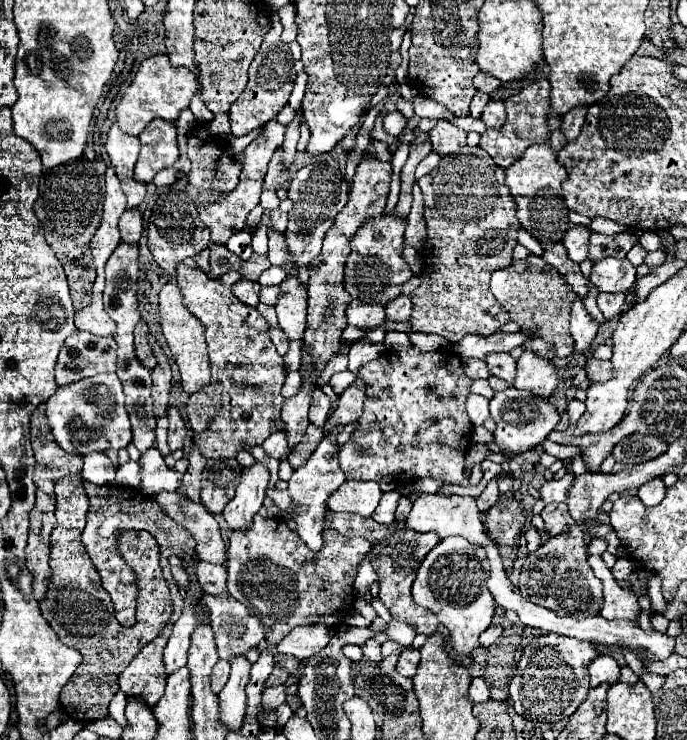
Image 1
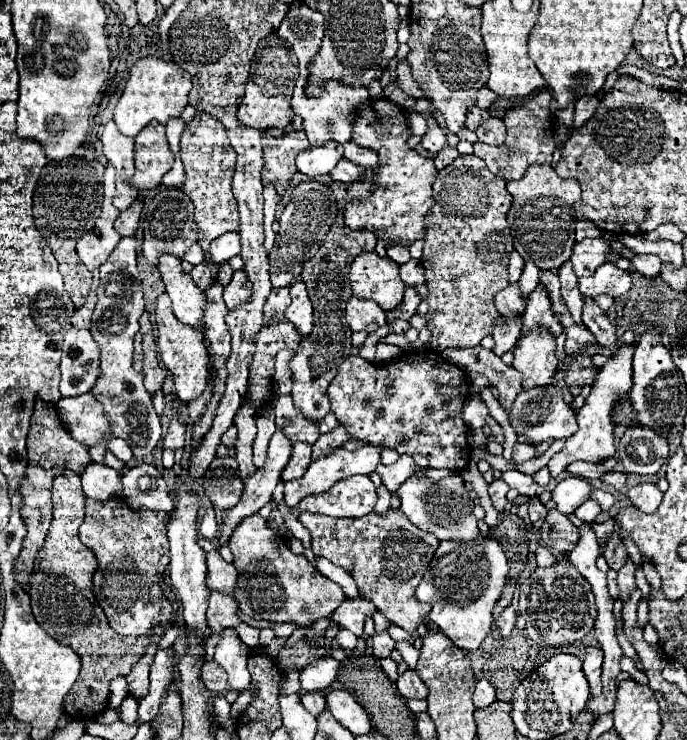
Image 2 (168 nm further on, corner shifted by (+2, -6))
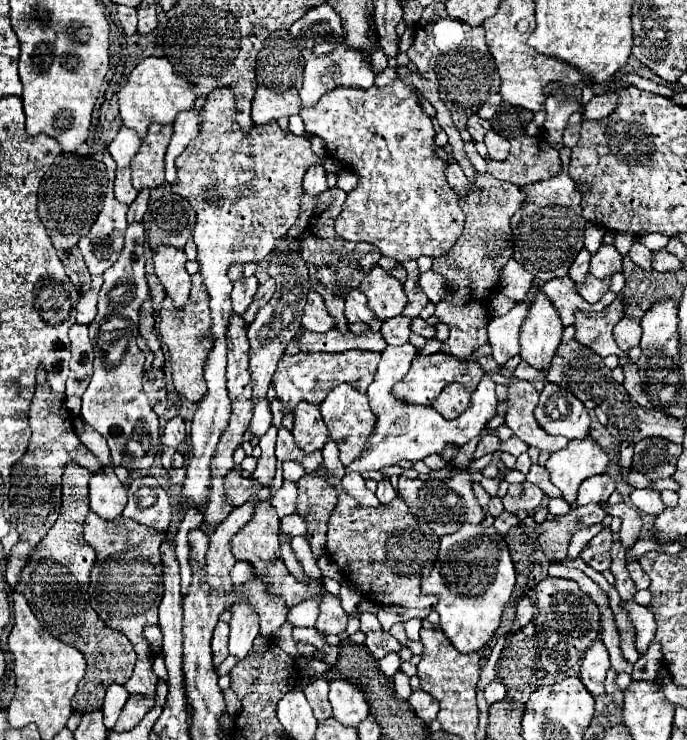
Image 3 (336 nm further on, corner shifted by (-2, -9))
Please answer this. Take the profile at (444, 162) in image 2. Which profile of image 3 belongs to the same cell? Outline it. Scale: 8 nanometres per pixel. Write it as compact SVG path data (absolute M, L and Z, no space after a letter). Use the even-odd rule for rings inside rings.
M458 162L448 164L448 168L446 168L446 180L456 190L456 194L462 194L462 196L466 194L468 186L470 186L470 182L468 182L468 178L466 178L466 174L464 174L464 170L462 170L462 166Z

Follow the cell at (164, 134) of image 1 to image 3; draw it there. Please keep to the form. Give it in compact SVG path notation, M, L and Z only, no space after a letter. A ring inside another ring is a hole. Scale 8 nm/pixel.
M150 124L138 154L132 158L132 182L136 190L154 190L164 184L164 154L172 136L172 126Z

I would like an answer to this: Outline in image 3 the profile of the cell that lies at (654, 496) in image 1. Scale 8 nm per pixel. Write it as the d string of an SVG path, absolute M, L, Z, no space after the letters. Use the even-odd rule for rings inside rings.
M648 488L646 490L632 490L630 500L638 510L642 510L650 516L656 516L664 510L664 502L660 498L660 492L656 492L656 490L648 490Z

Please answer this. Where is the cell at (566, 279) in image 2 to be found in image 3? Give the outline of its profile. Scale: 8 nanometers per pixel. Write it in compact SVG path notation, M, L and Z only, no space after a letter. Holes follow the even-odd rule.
M582 250L582 252L576 256L576 260L572 262L570 274L568 274L568 276L574 280L576 286L584 284L584 278L586 278L586 274L588 274L588 264L590 264L590 254L588 254L588 250Z

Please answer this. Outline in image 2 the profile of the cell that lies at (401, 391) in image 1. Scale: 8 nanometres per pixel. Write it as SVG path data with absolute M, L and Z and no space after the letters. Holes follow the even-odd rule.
M404 353L396 363L388 367L376 367L358 355L350 355L340 367L332 383L328 385L328 397L332 405L332 413L336 415L338 423L346 427L350 439L362 443L384 443L398 453L420 453L428 457L430 467L434 469L450 469L462 471L468 465L468 427L462 421L462 405L468 397L468 381L466 373L460 367L454 367L434 353Z

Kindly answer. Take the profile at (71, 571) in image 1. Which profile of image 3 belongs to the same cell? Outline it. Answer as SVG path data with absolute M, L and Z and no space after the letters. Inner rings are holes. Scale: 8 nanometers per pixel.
M74 462L64 468L62 476L62 508L56 524L40 540L40 544L28 556L28 562L20 574L16 586L22 592L44 628L58 640L72 644L86 658L86 674L78 684L78 690L72 698L72 708L76 712L94 712L102 708L104 692L110 684L124 684L134 670L136 652L128 638L116 630L110 630L104 620L98 618L90 606L88 584L90 570L94 566L96 554L94 548L82 538L82 524L86 520L88 508L88 480L90 472Z

